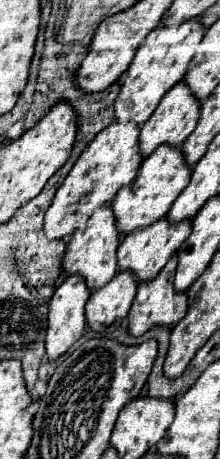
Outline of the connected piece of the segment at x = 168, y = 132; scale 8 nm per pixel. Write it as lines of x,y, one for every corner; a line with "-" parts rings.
185,80
177,82
159,102
157,110
151,114
151,118
141,126
141,136
139,136
139,144
141,144
141,152
143,156
149,156
159,144
171,144
171,146
181,146
185,142
185,138
195,130
197,120
199,120
199,98
191,92
191,88
185,84

